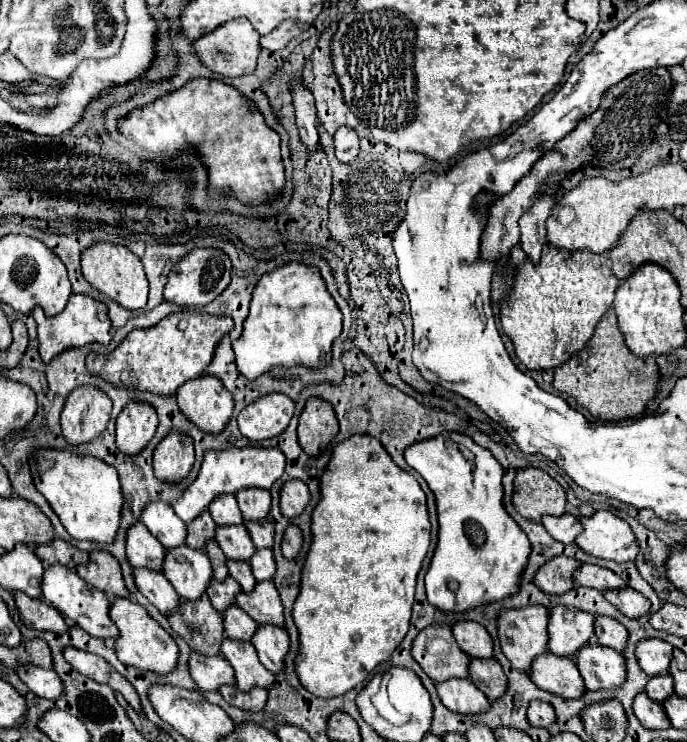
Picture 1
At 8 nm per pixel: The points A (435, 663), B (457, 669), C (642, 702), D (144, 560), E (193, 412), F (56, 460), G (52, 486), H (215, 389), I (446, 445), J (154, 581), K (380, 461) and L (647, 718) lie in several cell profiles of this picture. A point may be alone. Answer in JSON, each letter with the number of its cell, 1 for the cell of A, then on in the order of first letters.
{"A":1,"B":1,"C":2,"D":3,"E":4,"F":5,"G":5,"H":4,"I":6,"J":7,"K":8,"L":2}

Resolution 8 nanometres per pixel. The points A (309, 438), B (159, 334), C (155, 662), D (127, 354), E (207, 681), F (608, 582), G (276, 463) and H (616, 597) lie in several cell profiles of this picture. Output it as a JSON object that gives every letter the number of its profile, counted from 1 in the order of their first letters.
{"A":1,"B":2,"C":3,"D":2,"E":4,"F":5,"G":6,"H":7}

